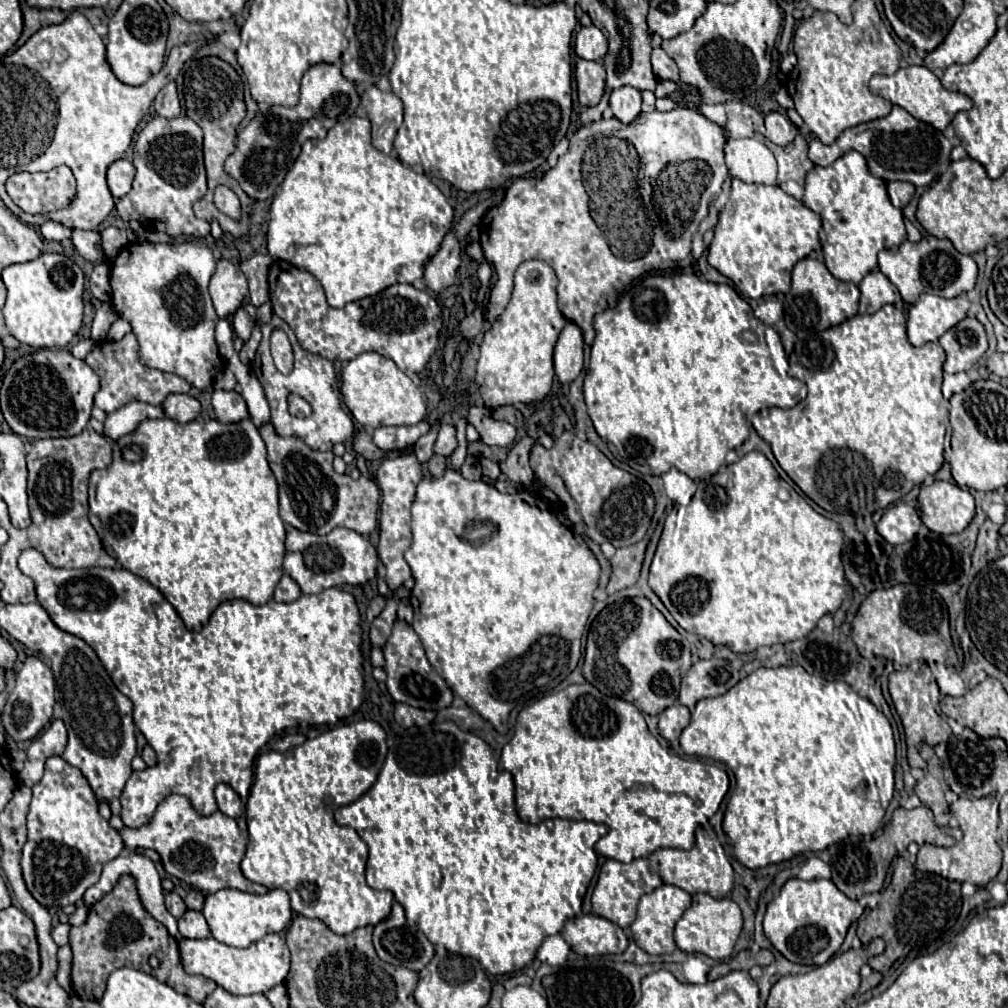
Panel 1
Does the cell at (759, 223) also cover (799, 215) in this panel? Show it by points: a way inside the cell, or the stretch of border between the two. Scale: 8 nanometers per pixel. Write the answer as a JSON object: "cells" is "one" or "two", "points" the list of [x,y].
{"cells":"one","points":[[779,216]]}

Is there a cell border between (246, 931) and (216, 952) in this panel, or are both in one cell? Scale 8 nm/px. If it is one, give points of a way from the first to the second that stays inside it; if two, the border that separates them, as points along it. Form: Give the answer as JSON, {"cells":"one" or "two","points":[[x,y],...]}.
{"cells":"two","points":[[212,936],[217,941],[225,943],[225,945],[246,949],[253,945],[253,943],[263,939],[265,935],[283,935]]}

